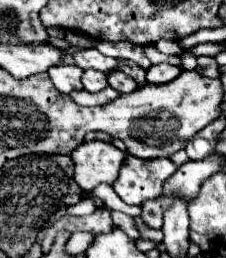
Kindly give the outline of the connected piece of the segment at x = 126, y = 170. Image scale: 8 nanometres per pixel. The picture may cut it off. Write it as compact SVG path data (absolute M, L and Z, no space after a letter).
M127 156L127 162L121 166L119 178L113 188L119 198L127 204L143 204L162 194L163 182L177 170L177 166L167 158L157 160L139 160Z

